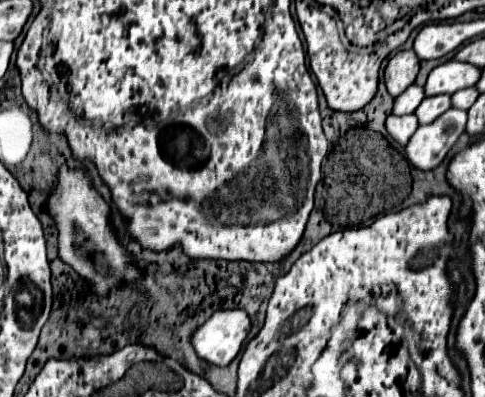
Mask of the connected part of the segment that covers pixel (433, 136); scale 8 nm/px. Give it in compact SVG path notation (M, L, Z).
M448 109L430 125L420 125L404 147L406 159L422 171L430 171L442 163L452 145L464 133L466 111Z

